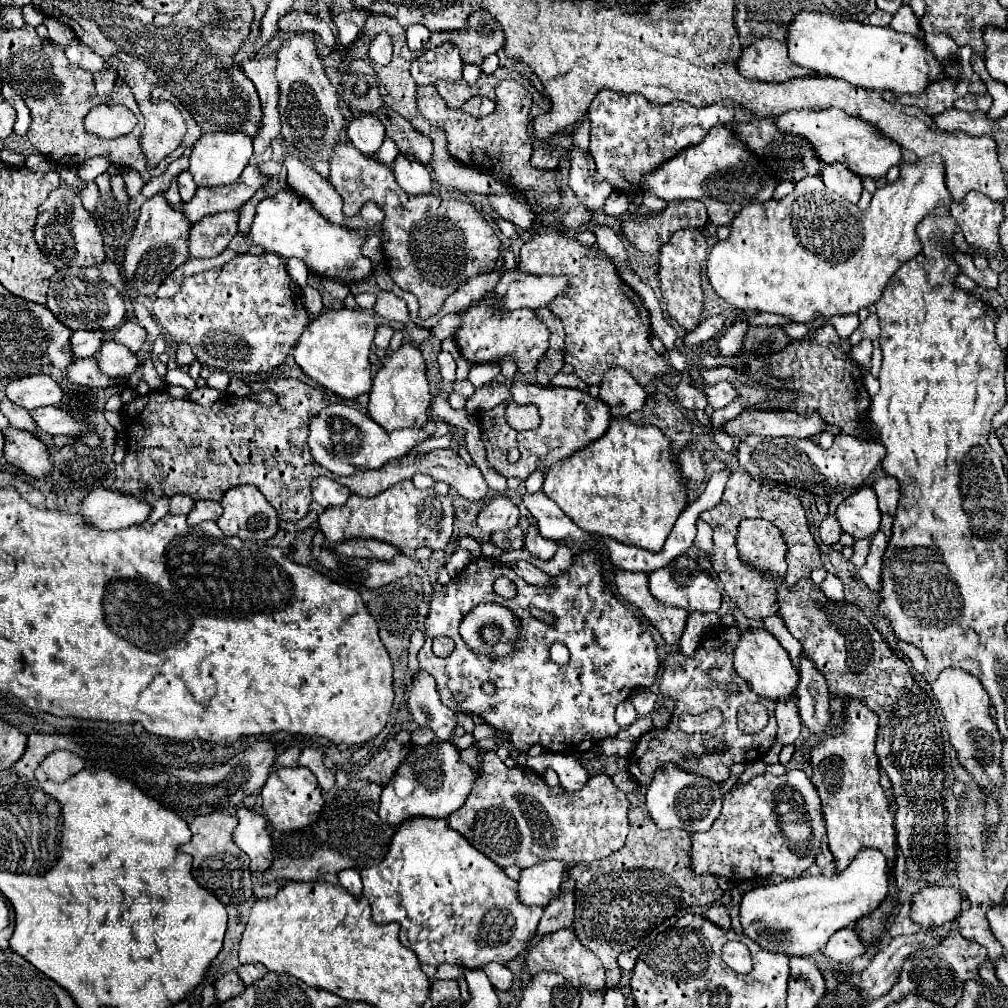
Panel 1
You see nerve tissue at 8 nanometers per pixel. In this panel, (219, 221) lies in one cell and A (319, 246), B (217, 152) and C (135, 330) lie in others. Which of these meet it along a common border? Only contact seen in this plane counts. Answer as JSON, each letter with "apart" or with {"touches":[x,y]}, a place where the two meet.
{"A":{"touches":[232,238]},"B":"apart","C":"apart"}

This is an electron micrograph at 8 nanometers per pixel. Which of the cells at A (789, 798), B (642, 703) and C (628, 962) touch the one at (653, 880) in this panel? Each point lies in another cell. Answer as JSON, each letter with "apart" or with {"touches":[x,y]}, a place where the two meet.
{"A":{"touches":[688,862]},"B":"apart","C":{"touches":[622,952]}}

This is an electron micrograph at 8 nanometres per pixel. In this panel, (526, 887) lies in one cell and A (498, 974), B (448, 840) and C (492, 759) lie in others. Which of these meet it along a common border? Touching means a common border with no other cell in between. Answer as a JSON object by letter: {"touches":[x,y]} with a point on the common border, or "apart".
{"A":"apart","B":{"touches":[523,903]},"C":{"touches":[545,861]}}

